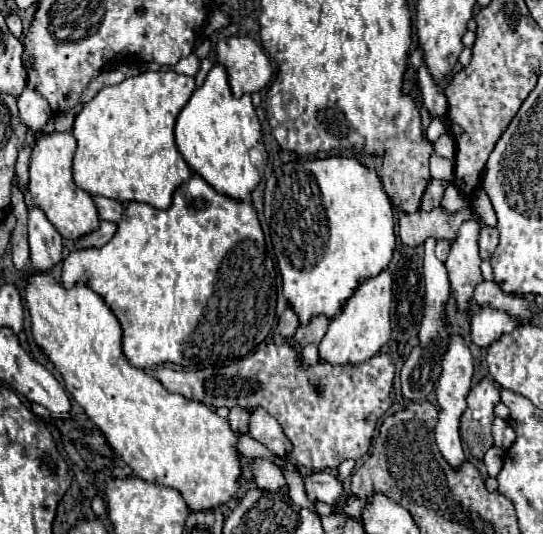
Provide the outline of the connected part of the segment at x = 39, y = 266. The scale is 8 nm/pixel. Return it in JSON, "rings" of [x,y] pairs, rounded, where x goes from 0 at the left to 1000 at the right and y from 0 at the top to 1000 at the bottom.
{"rings":[[[68,388],[53,395],[53,489],[64,507],[90,511],[116,485],[116,444]]]}

